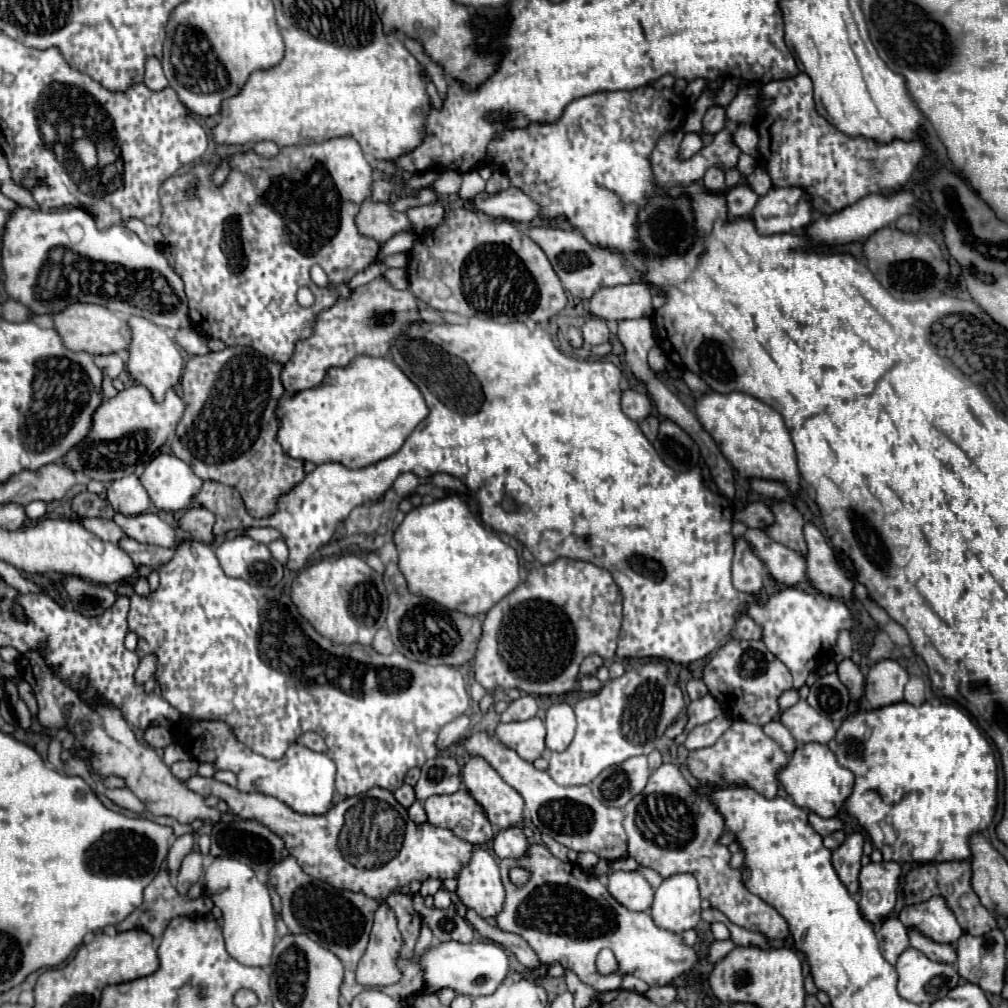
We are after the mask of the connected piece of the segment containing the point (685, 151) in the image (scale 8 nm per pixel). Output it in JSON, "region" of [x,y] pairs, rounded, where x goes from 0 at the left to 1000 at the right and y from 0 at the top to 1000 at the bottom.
{"region":[[[679,132],[677,144],[675,144],[677,156],[687,156],[687,154],[692,152],[696,146],[698,146],[698,142],[696,142],[696,138],[694,138],[692,132]]]}

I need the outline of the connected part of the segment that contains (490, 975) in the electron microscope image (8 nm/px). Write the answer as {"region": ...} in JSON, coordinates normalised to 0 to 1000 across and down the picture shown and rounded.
{"region":[[[444,934],[435,939],[427,939],[419,949],[419,961],[423,969],[423,983],[421,985],[433,985],[438,979],[446,979],[452,985],[460,985],[466,989],[474,987],[486,987],[490,985],[502,967],[506,965],[506,953],[498,938],[494,936],[452,936]]]}

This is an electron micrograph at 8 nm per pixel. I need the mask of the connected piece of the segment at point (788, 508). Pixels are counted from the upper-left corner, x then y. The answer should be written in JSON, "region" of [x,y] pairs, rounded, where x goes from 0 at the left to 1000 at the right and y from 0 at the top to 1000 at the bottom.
{"region":[[[774,497],[774,499],[766,501],[766,509],[768,509],[770,517],[766,523],[760,525],[760,529],[764,529],[764,533],[768,533],[768,537],[780,541],[782,545],[798,549],[800,547],[800,537],[796,531],[798,515],[796,515],[794,507],[786,499]]]}

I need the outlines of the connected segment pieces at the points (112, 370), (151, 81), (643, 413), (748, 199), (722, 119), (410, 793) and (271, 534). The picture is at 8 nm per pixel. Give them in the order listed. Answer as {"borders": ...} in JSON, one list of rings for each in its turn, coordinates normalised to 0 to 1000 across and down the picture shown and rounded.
{"borders":[[[[109,350],[109,352],[97,352],[93,354],[93,360],[95,364],[101,366],[101,370],[109,376],[117,374],[121,368],[123,368],[123,358],[121,358],[121,352],[117,350]]],[[[149,57],[149,61],[145,61],[145,74],[143,74],[143,84],[149,90],[161,90],[167,86],[167,78],[163,76],[161,64],[157,59]]],[[[621,386],[617,388],[617,408],[629,416],[629,418],[637,418],[637,414],[643,414],[647,408],[647,400],[645,394],[639,390],[633,390],[629,386]]],[[[730,184],[720,191],[724,215],[740,215],[748,209],[754,195],[746,195],[746,188],[740,184]]],[[[706,104],[698,114],[698,130],[712,132],[720,124],[720,108],[716,104]]],[[[399,779],[399,781],[395,781],[393,785],[391,785],[391,791],[393,791],[393,795],[399,799],[399,801],[407,801],[409,797],[411,797],[411,781],[407,781],[407,779]]],[[[256,523],[256,525],[244,525],[244,527],[252,537],[260,537],[262,541],[268,541],[274,535],[280,535],[280,529],[276,525],[268,525],[268,523]]]]}

